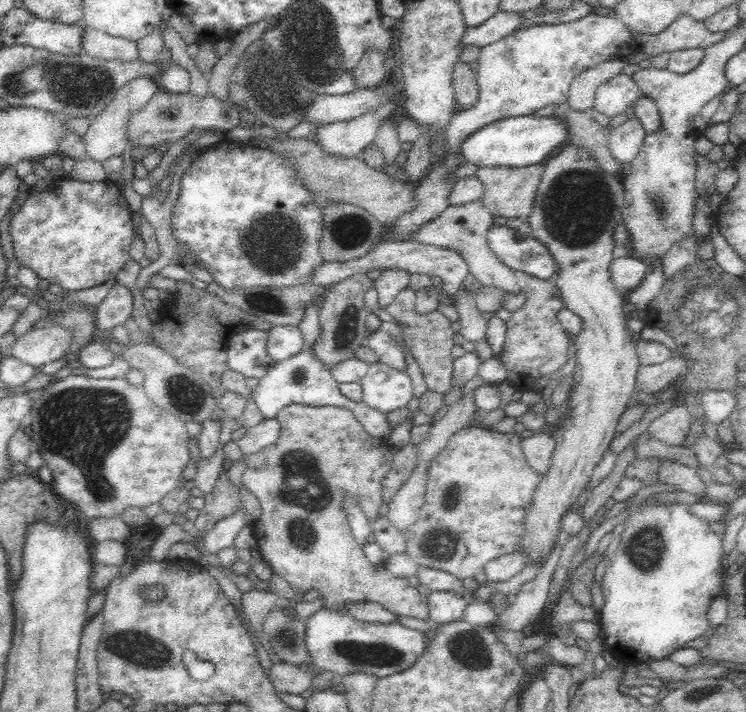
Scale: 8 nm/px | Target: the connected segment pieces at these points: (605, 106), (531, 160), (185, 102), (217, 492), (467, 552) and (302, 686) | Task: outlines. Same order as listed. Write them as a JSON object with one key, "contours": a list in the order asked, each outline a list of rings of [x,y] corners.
{"contours":[[[[620,73],[600,84],[594,96],[593,108],[607,117],[618,116],[625,114],[641,95],[632,75]]],[[[535,114],[503,118],[481,126],[476,132],[469,134],[462,142],[459,153],[464,162],[476,166],[507,166],[520,168],[544,162],[556,151],[568,144],[566,123],[563,118],[538,118]]],[[[159,89],[152,96],[152,100],[142,106],[142,110],[136,110],[132,118],[128,120],[128,130],[126,130],[126,144],[128,149],[131,146],[154,146],[169,142],[170,145],[182,136],[186,136],[190,130],[208,130],[208,128],[221,128],[222,134],[227,134],[232,128],[238,126],[240,117],[234,109],[235,103],[229,100],[219,100],[211,94],[206,96],[194,96],[187,92],[168,92]]],[[[224,461],[224,472],[218,477],[214,490],[204,495],[205,507],[202,512],[214,522],[228,518],[241,504],[240,493],[225,474],[231,465]]],[[[465,427],[458,430],[432,460],[426,475],[424,506],[420,508],[420,516],[412,527],[402,532],[406,553],[420,567],[442,569],[456,578],[475,578],[479,584],[486,584],[489,581],[484,575],[484,564],[517,551],[524,535],[526,510],[542,477],[525,460],[519,435],[515,431],[500,434],[486,427]]],[[[274,663],[271,668],[269,679],[275,689],[288,694],[307,695],[312,691],[311,681],[313,676],[288,663]]]]}

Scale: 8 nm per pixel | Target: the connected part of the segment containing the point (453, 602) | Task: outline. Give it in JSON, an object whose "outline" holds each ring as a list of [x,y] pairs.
{"outline":[[[432,591],[428,596],[429,622],[436,625],[449,625],[462,618],[468,600],[451,591]]]}

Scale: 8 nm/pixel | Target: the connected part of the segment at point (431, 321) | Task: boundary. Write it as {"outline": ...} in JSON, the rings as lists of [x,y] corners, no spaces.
{"outline":[[[404,290],[388,306],[385,306],[384,310],[388,318],[403,330],[401,344],[412,352],[412,356],[421,368],[428,389],[445,395],[452,388],[454,358],[450,354],[452,354],[454,331],[450,327],[450,319],[437,310],[421,315],[416,313],[415,300],[415,291]]]}

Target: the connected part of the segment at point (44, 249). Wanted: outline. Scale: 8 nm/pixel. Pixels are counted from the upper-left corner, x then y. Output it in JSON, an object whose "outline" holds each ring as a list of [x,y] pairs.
{"outline":[[[59,179],[46,190],[32,193],[18,212],[10,218],[10,236],[15,258],[22,266],[31,268],[39,278],[60,284],[64,291],[84,290],[115,278],[129,258],[129,250],[135,236],[132,212],[122,197],[122,186],[108,179],[103,182]]]}

